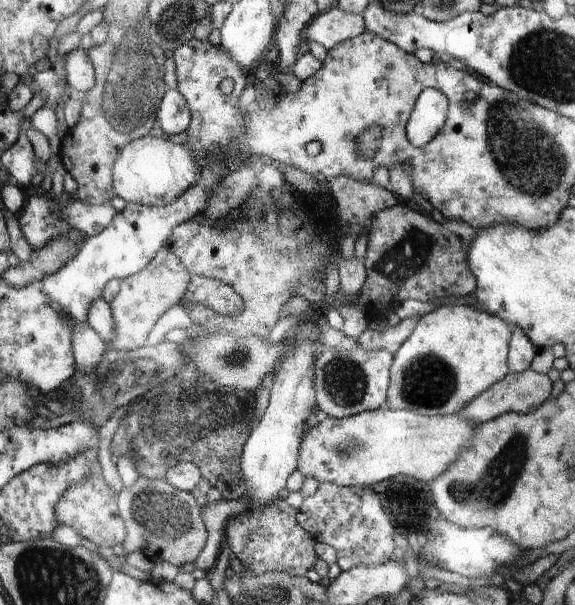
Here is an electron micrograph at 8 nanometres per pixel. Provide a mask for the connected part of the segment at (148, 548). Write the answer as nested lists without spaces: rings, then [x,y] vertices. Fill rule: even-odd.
[[[139,474],[137,480],[130,487],[123,487],[117,495],[117,506],[126,526],[127,538],[122,542],[122,545],[123,550],[128,554],[141,549],[145,556],[156,561],[166,560],[183,570],[192,568],[193,562],[197,560],[199,554],[204,552],[208,532],[203,530],[203,520],[199,514],[201,510],[195,504],[195,498],[191,494],[187,494],[187,491],[175,490],[174,485],[163,477],[150,478]]]

